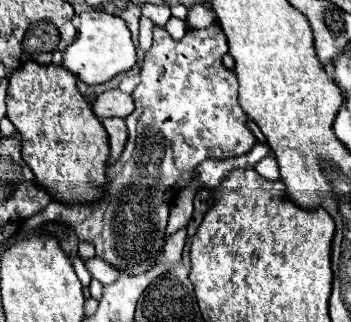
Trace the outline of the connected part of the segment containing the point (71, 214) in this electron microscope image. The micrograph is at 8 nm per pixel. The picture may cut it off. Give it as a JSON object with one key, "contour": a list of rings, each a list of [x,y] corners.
{"contour":[[[210,24],[202,30],[188,30],[182,40],[172,40],[164,28],[154,28],[152,48],[146,52],[140,72],[140,84],[132,92],[136,102],[134,112],[126,118],[130,138],[122,156],[108,166],[108,184],[104,186],[106,196],[98,204],[90,206],[62,206],[60,202],[50,202],[44,212],[28,218],[24,222],[26,232],[36,232],[42,224],[64,224],[70,226],[78,240],[92,242],[96,246],[96,256],[104,262],[124,270],[124,272],[146,272],[156,264],[156,256],[164,246],[164,228],[168,222],[170,200],[174,196],[172,188],[178,189],[190,182],[194,168],[206,158],[232,158],[246,154],[254,144],[256,136],[248,128],[246,114],[238,104],[238,80],[232,70],[222,66],[222,56],[228,52],[228,42],[218,26]]]}

